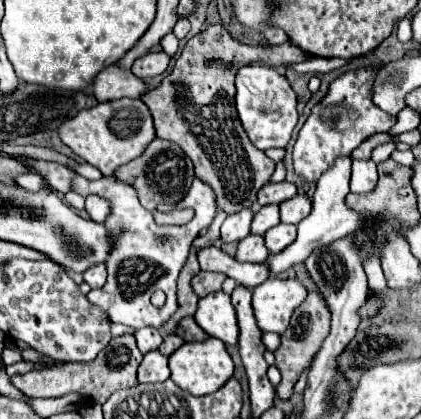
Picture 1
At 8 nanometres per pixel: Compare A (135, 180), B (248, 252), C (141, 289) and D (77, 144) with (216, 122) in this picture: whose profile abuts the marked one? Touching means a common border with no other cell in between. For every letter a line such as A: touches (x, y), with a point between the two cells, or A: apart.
A: touches (182, 151)
B: apart
C: touches (210, 189)
D: touches (150, 115)

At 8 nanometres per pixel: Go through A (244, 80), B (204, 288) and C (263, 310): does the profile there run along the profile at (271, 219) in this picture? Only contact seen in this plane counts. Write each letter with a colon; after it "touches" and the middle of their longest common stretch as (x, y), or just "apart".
A: apart
B: apart
C: apart

